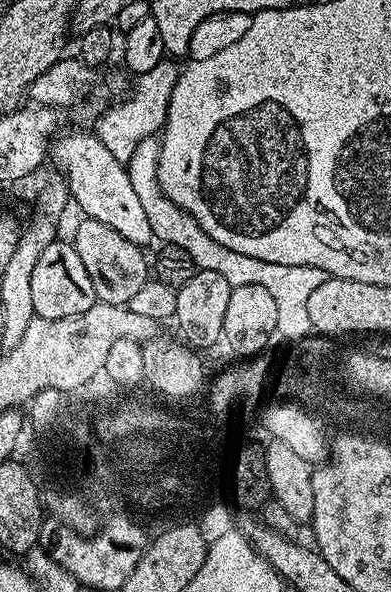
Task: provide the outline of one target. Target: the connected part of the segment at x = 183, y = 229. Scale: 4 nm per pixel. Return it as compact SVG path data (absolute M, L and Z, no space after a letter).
M149 137L136 146L131 159L127 164L129 181L140 205L148 218L155 240L161 244L174 244L187 250L195 266L199 270L219 273L230 285L235 288L240 285L258 284L267 289L273 297L277 307L275 334L290 341L297 341L313 330L307 311L308 297L317 286L322 285L330 276L322 269L314 266L279 265L259 258L245 256L233 252L218 241L214 241L191 215L179 208L159 187L158 157L160 143L157 138Z

